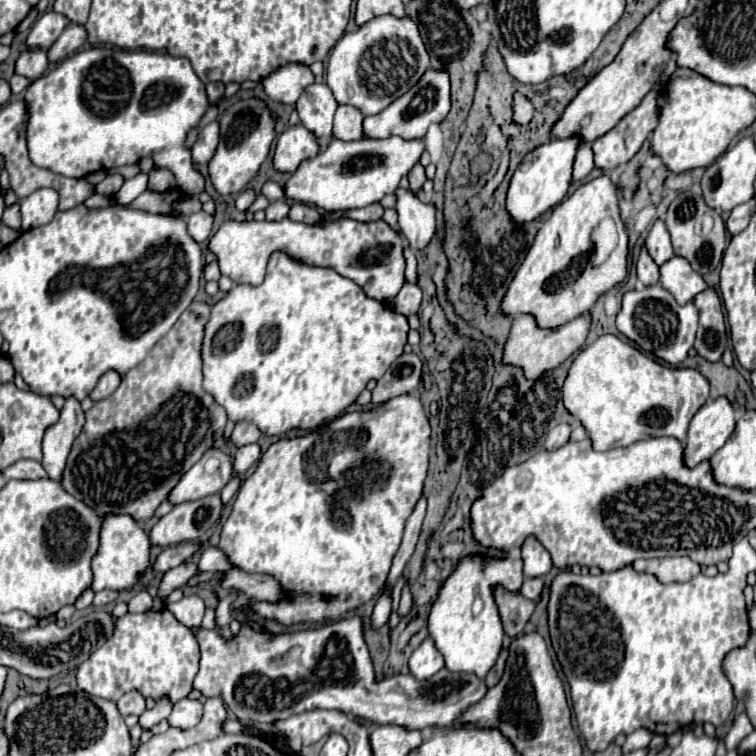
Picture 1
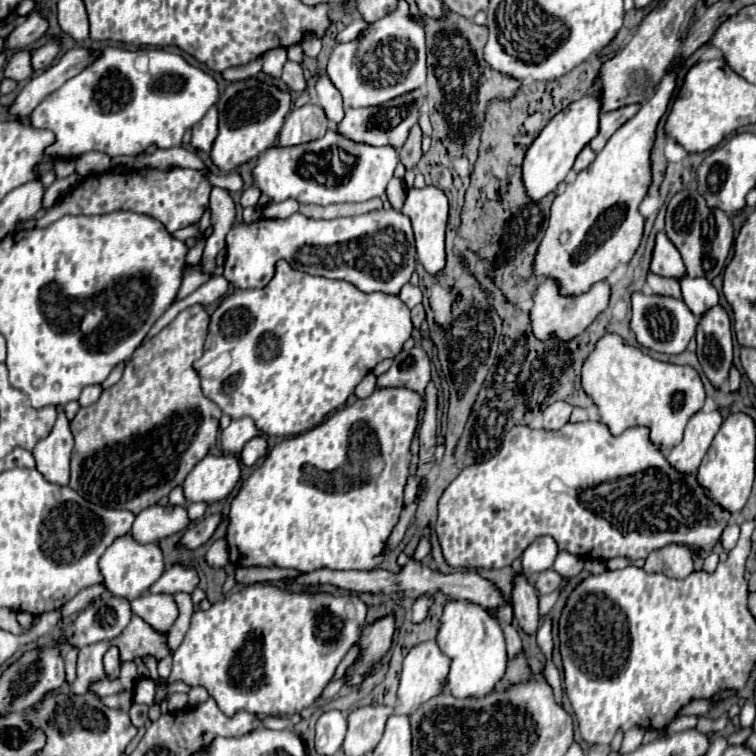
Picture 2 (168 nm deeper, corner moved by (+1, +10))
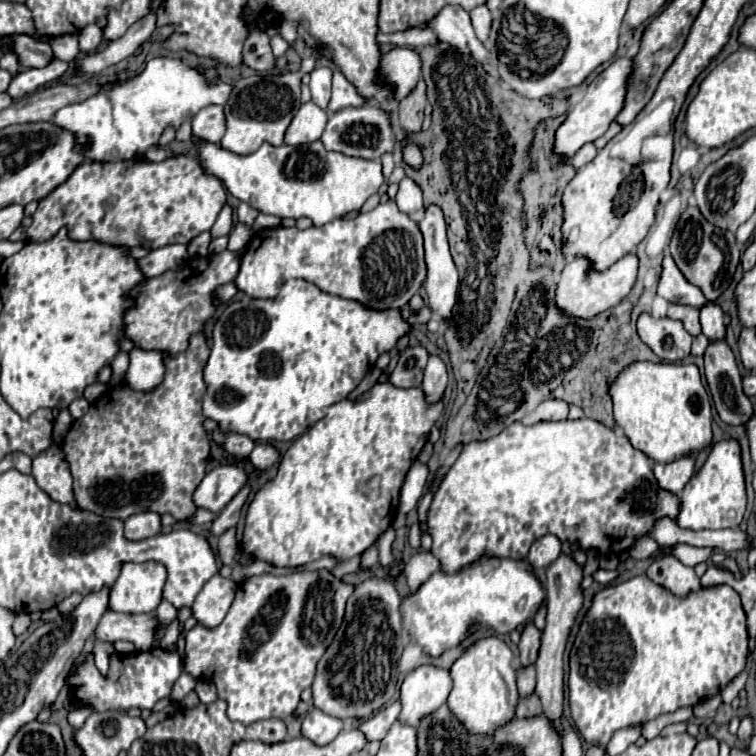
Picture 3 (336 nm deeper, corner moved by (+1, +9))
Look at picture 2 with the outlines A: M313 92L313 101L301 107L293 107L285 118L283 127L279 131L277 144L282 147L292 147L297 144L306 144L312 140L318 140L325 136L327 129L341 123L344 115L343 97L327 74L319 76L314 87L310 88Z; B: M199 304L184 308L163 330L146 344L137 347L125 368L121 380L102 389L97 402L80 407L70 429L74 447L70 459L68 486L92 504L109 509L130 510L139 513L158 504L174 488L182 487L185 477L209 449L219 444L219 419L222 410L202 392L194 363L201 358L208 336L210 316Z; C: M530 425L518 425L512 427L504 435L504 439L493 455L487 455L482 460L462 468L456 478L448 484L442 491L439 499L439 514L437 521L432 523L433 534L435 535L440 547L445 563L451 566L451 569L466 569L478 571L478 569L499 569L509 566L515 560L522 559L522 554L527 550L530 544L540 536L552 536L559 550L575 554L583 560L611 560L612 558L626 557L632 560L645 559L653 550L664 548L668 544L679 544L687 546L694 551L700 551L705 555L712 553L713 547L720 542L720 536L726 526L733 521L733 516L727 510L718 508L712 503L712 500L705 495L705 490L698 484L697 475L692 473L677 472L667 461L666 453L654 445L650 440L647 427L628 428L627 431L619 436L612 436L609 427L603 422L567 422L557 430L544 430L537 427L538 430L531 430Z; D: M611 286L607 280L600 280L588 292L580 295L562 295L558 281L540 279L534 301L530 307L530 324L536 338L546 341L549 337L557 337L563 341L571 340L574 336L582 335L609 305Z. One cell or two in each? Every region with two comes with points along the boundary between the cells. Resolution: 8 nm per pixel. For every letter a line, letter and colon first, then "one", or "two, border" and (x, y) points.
A: two, border (312, 101), (324, 111), (331, 124)
B: one
C: one
D: one

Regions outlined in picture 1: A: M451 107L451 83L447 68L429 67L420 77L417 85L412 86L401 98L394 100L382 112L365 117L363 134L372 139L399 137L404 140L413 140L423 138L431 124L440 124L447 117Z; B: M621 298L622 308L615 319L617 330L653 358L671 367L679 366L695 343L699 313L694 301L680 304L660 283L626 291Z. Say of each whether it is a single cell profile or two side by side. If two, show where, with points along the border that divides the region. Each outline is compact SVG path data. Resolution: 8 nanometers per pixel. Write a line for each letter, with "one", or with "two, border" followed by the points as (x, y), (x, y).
A: one
B: one

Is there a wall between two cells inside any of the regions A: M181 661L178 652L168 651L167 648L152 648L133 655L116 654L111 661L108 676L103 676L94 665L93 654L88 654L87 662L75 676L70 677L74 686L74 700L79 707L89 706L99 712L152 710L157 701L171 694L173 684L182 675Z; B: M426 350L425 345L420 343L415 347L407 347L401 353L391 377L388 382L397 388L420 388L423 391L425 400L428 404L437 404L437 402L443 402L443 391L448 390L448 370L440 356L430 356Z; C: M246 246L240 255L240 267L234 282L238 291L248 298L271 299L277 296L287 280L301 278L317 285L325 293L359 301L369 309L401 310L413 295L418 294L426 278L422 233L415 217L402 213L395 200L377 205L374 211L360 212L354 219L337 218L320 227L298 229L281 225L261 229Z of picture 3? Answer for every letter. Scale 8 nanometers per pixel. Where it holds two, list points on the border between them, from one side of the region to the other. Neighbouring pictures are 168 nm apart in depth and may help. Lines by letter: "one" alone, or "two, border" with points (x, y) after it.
A: one
B: two, border (430, 356), (423, 370), (420, 387)
C: one

